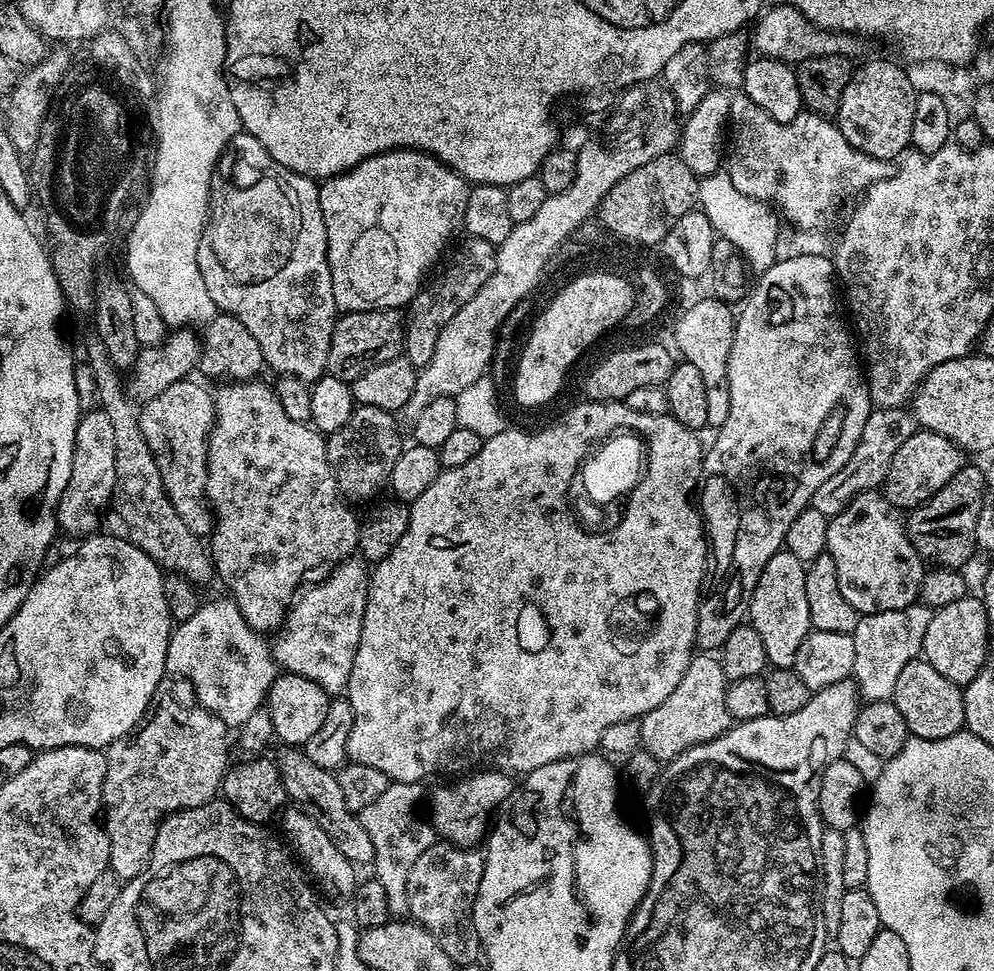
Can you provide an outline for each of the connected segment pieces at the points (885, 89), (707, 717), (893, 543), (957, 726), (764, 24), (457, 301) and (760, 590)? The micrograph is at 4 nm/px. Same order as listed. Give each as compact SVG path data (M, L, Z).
M872 60L853 71L834 123L852 148L879 160L895 161L911 145L910 126L914 126L917 95L903 67L900 69L892 60Z
M712 654L700 655L697 655L690 662L686 674L682 674L682 682L678 682L678 686L674 686L674 694L670 694L670 698L666 698L666 702L662 702L654 710L650 710L646 715L639 717L641 724L640 742L643 751L654 754L654 758L661 762L673 760L694 746L716 740L722 733L733 727L734 721L726 706L728 689L719 659Z
M879 491L858 494L838 515L829 519L826 552L834 558L834 566L838 566L842 595L856 612L902 610L917 603L922 561L910 542L901 509L893 508Z
M923 658L911 660L902 666L898 682L894 682L891 701L898 706L902 718L906 718L909 733L923 740L953 736L965 727L961 685L950 682L950 678L942 678L942 674L938 674L938 670L934 670L934 666L930 666Z
M791 2L765 7L755 21L756 30L751 31L750 48L757 57L765 60L783 60L784 63L798 66L810 58L823 56L846 56L856 58L860 52L859 35L850 32L831 32L829 28L820 28L806 14L797 10Z
M471 238L465 239L465 241L465 244L453 254L448 269L429 286L428 293L426 293L426 288L423 295L411 305L411 308L413 307L412 316L410 312L410 319L406 324L406 355L408 361L418 370L425 368L433 354L436 353L440 333L444 325L451 319L453 312L474 298L474 294L478 294L478 290L482 290L482 286L486 286L486 282L496 269L497 245Z
M781 550L768 559L758 578L758 586L754 586L747 619L762 637L766 658L772 668L792 668L796 663L798 646L802 646L808 633L813 631L810 606L806 603L807 573L805 561Z

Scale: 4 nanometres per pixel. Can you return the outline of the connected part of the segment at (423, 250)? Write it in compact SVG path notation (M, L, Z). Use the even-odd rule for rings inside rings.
M411 150L382 152L378 156L372 156L369 160L362 161L358 167L352 168L349 172L343 172L341 176L334 176L323 181L319 185L320 205L322 206L324 225L326 226L326 234L328 235L328 269L332 275L334 302L337 309L341 313L376 312L380 308L400 308L404 306L404 303L407 305L421 291L420 279L427 274L428 267L443 254L444 247L448 244L448 239L456 231L458 233L461 231L464 223L464 211L466 210L466 202L468 201L469 187L469 181L459 176L453 168L447 168L435 156L430 156L427 152L414 152Z

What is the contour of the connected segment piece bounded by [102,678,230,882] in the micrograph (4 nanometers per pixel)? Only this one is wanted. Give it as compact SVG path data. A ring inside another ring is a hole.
M165 678L154 690L144 719L128 733L108 745L102 823L110 838L108 867L117 881L138 878L152 861L152 851L160 824L175 817L175 812L211 805L221 791L224 774L230 767L228 760L230 729L199 701L194 686L188 680Z

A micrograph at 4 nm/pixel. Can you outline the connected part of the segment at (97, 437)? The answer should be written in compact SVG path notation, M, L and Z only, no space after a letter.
M103 410L85 411L76 428L74 458L70 470L70 482L56 507L56 527L68 536L87 538L97 531L100 511L109 507L116 467L114 466L114 426Z

